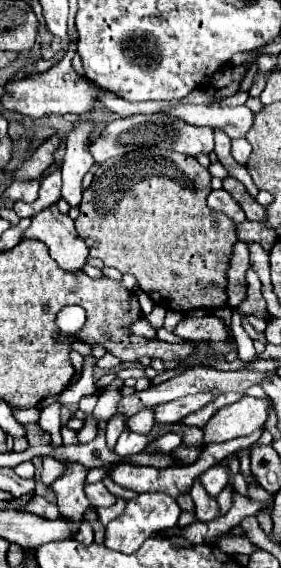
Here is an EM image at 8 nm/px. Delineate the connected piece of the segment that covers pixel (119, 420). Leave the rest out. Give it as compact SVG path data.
M115 414L109 422L107 422L107 430L105 430L105 434L107 434L107 446L113 450L113 446L115 446L115 442L117 442L117 438L119 438L119 434L125 430L125 416L123 414Z

